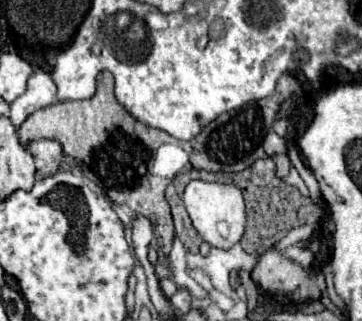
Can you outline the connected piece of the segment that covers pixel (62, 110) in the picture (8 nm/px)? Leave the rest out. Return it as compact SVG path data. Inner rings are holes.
M102 72L98 76L98 90L90 100L58 102L30 114L20 124L18 138L24 146L44 138L52 138L60 142L64 156L82 164L84 176L90 178L90 182L94 182L110 202L124 204L134 212L134 216L148 218L152 222L152 230L156 238L154 242L158 252L156 272L166 272L168 278L172 276L172 268L168 266L168 254L172 248L174 224L172 224L170 206L164 200L166 178L152 174L152 158L154 152L164 142L176 142L176 140L172 140L164 130L142 124L116 100L114 78L110 72ZM142 164L146 166L146 174L140 178Z

